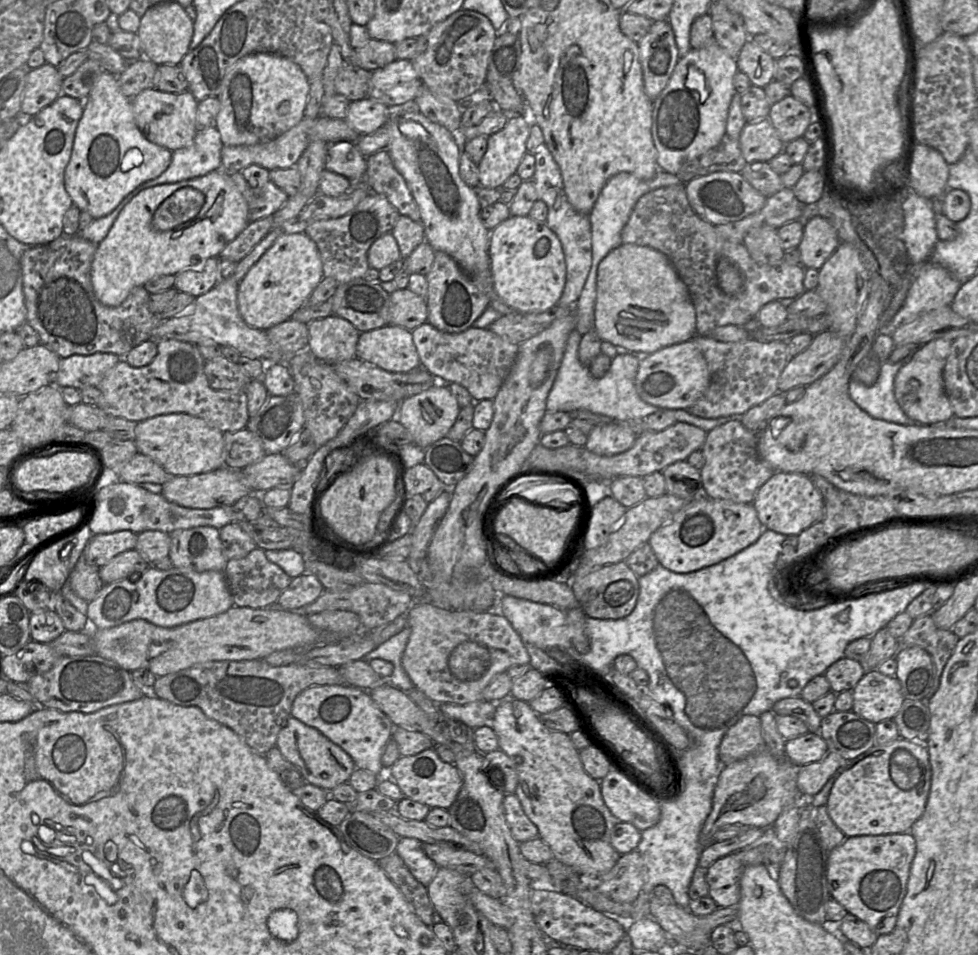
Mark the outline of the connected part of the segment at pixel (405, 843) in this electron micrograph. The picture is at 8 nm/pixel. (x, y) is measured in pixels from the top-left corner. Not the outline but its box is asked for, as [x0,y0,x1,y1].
[396,838,439,886]

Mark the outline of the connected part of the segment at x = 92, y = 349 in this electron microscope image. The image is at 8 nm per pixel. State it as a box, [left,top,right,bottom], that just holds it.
[21,234,160,358]

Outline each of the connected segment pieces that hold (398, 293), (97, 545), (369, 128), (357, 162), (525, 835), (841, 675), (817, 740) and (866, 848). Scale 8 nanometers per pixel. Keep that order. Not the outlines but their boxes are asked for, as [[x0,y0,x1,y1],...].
[[389,288,428,331],[83,530,137,567],[345,98,389,134],[325,140,367,180],[503,794,538,843],[824,656,867,693],[785,732,827,766],[827,831,916,936]]

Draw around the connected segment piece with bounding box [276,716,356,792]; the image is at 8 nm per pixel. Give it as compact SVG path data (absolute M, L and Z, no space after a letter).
M292 716L280 730L276 746L283 757L298 768L306 782L328 792L343 783L347 783L356 768L352 757L340 746L330 741L317 729Z

